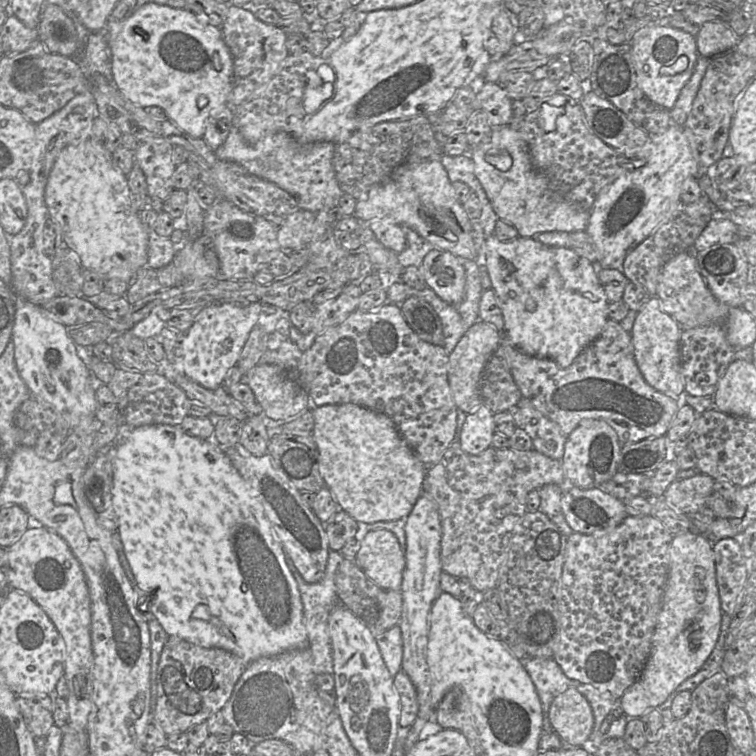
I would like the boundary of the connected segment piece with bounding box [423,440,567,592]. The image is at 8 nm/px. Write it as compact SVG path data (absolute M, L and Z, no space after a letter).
M453 440L450 446L447 448L441 460L433 467L427 469L426 475L423 481L423 492L429 494L438 507L442 526L442 539L441 539L441 566L442 571L456 577L466 578L472 587L478 592L485 592L489 589L497 587L501 568L506 560L509 552L514 530L520 518L527 513L526 500L528 494L534 489L540 489L547 484L567 485L565 474L560 460L551 459L535 449L529 451L515 451L508 449L496 449L489 447L483 453L479 455L471 455L464 452L459 445L459 441Z

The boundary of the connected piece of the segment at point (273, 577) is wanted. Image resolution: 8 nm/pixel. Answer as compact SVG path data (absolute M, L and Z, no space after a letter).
M144 425L127 429L118 440L113 460L112 485L112 503L118 518L117 533L137 586L149 595L150 609L165 632L202 647L228 650L247 662L306 648L308 635L303 619L303 603L298 584L287 566L285 550L252 488L233 466L224 449L214 440L203 440L186 434L177 425Z

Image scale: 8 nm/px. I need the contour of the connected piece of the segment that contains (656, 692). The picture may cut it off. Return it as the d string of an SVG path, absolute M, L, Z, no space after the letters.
M697 532L673 536L669 548L669 570L650 653L640 677L619 700L625 715L640 718L647 711L660 706L682 682L701 669L718 640L722 614L713 543Z

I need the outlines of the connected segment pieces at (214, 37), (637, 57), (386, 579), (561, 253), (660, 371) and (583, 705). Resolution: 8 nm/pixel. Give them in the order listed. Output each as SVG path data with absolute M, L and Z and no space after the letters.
M148 2L121 22L111 22L110 15L106 30L112 76L118 91L142 108L161 107L177 127L193 138L203 138L208 120L229 106L233 84L233 59L220 27L189 10Z
M653 25L636 31L627 43L631 47L639 87L652 103L671 110L694 72L699 57L696 38L679 29Z
M387 530L369 531L360 541L354 561L383 590L400 591L406 561L393 533Z
M495 235L487 236L484 245L484 255L482 263L486 265L492 289L495 291L498 304L504 316L503 337L517 349L527 355L539 358L547 358L554 360L560 367L566 368L570 366L577 356L587 348L602 332L606 322L608 321L608 300L605 290L598 278L595 263L590 262L584 257L576 254L571 248L546 246L539 242L535 237L518 236L511 241L500 241Z
M652 296L650 300L637 312L632 331L630 332L634 349L636 364L646 382L657 391L677 399L677 395L685 392L685 378L681 368L680 339L682 328L667 314L658 297Z
M569 688L552 701L548 718L563 741L563 746L582 747L594 728L594 716L590 703L575 688Z

